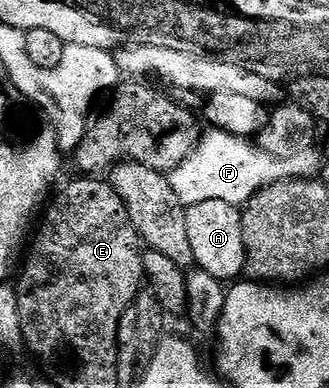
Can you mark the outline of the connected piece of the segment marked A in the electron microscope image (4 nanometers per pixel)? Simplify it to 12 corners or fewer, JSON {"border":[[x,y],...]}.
{"border":[[235,203],[188,208],[195,266],[236,281],[248,266]]}

